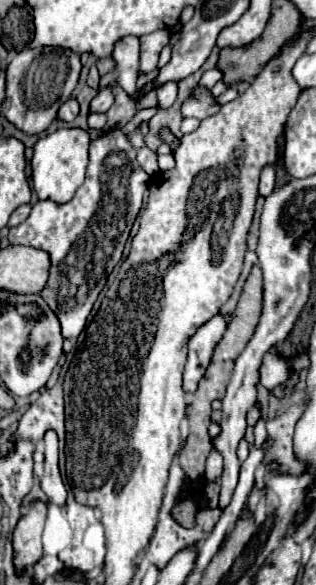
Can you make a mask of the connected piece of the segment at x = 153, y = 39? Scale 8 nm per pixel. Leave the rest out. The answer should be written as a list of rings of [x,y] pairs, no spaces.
[[[155,30],[139,38],[141,42],[141,72],[151,72],[157,68],[159,52],[169,42],[169,30]]]

